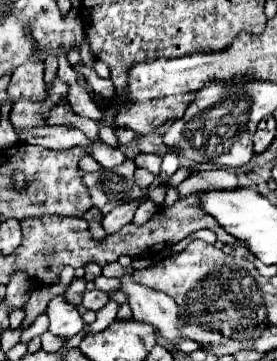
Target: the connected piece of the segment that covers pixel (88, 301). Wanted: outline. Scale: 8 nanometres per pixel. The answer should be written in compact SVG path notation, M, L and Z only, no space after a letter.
M92 290L92 292L84 292L82 306L84 306L86 310L94 310L94 312L98 312L102 306L106 306L108 300L110 300L110 298L104 296L104 292L100 292L100 290Z

